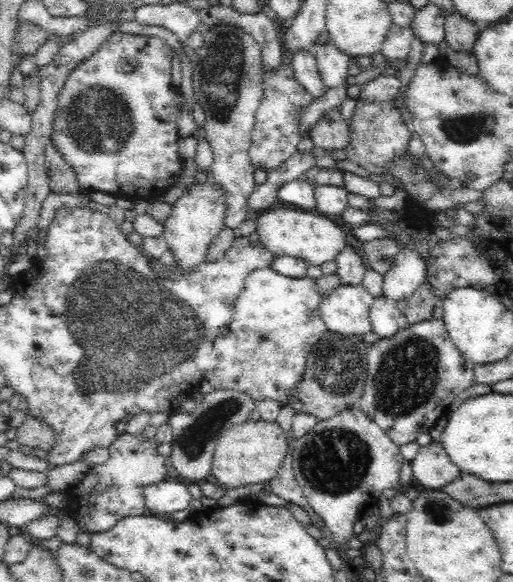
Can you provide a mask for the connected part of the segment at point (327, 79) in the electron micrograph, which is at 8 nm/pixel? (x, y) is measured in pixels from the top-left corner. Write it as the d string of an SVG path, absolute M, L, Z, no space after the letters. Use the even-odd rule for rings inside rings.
M330 43L315 47L318 74L325 91L346 86L350 57L334 48Z

